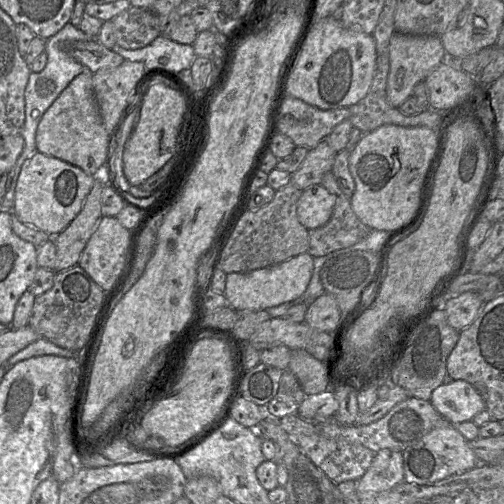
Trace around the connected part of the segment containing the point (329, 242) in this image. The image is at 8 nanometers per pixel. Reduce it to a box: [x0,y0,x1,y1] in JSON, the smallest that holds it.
[307,171,371,257]

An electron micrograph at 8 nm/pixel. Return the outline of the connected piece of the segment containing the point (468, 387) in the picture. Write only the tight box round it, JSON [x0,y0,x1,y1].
[430,380,486,425]

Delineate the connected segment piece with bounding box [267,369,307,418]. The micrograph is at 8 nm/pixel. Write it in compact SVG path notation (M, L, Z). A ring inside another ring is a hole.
M288 369L284 370L277 393L267 404L268 411L278 418L297 413L299 405L306 396L296 376Z

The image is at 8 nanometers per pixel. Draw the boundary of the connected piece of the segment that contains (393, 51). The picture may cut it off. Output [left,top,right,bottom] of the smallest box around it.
[386,32,445,108]

